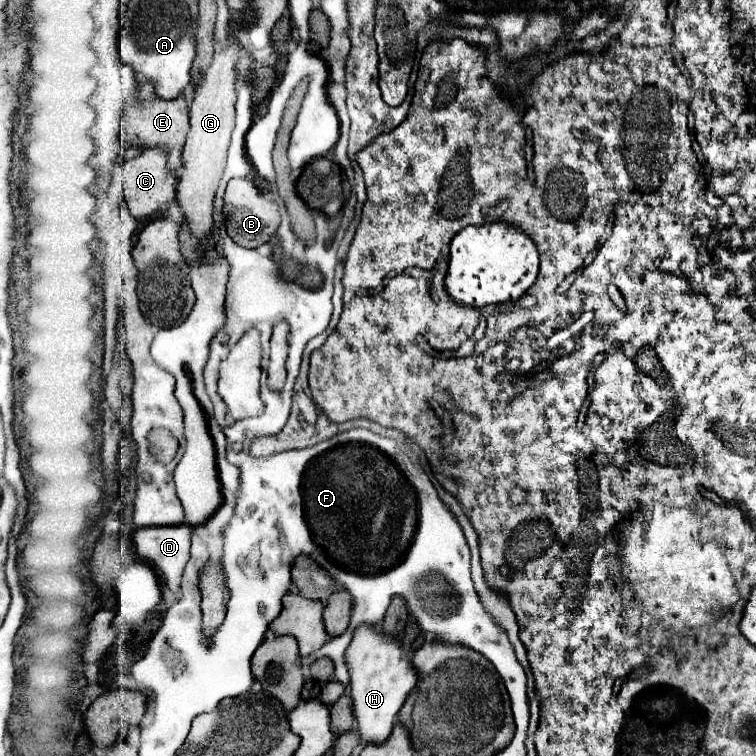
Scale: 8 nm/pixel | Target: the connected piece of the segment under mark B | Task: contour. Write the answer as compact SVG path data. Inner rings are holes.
M230 179L224 193L224 217L226 231L234 243L242 247L260 247L270 241L280 225L278 205L272 199L266 199L252 181L248 179Z

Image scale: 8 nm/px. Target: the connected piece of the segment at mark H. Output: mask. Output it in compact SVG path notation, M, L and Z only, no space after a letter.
M360 625L360 629L356 629L354 639L346 649L346 665L350 673L352 711L360 741L364 745L366 743L380 745L392 733L396 715L404 705L406 695L416 685L416 671L400 641L384 637L382 633L378 633L374 627L368 625Z

